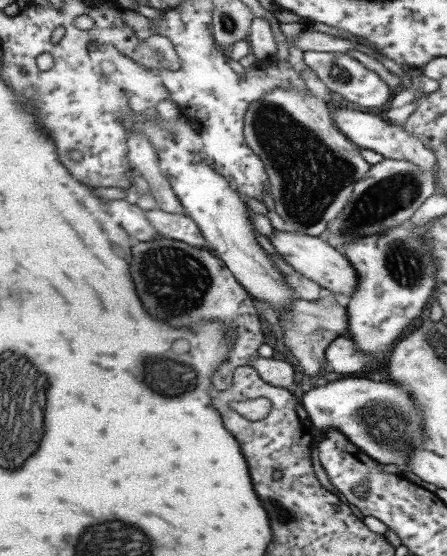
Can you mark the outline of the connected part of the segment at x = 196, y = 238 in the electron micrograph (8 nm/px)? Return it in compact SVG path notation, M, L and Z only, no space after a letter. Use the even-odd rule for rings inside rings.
M160 208L146 210L145 214L163 238L183 241L195 247L207 247L200 228L186 214L166 213Z

